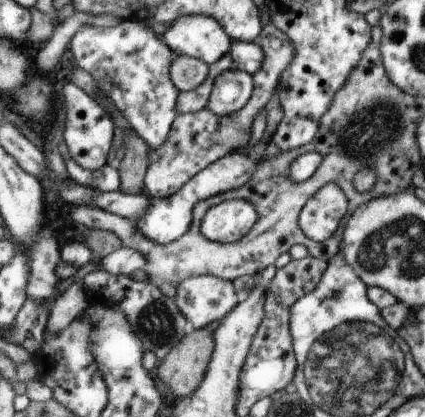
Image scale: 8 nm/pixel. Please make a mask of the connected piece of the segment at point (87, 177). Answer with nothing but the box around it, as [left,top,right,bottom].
[61,150,120,192]

